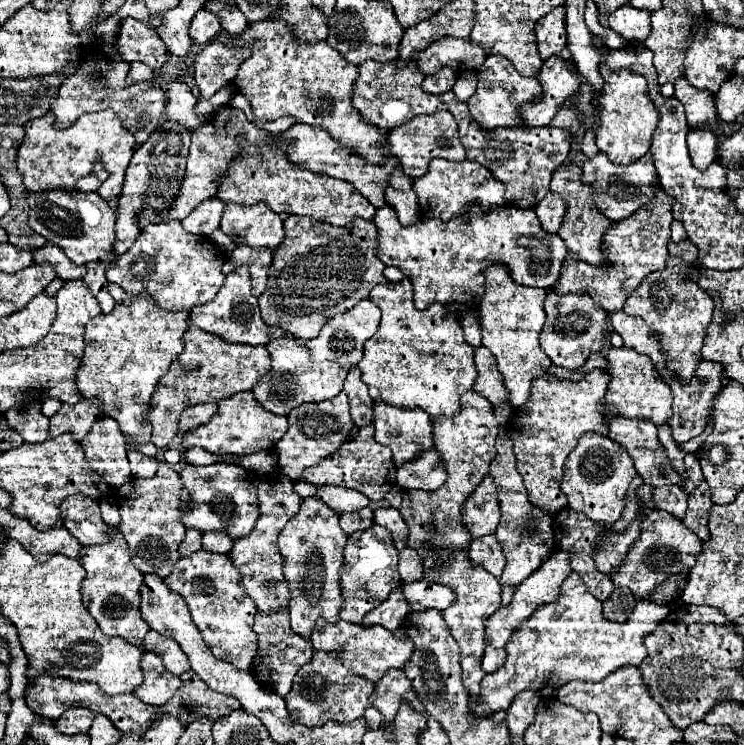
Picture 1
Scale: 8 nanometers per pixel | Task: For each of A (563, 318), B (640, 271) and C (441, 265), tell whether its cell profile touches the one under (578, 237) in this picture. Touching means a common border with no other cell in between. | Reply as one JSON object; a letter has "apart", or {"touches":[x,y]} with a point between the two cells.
{"A":"apart","B":{"touches":[605,252]},"C":{"touches":[564,242]}}

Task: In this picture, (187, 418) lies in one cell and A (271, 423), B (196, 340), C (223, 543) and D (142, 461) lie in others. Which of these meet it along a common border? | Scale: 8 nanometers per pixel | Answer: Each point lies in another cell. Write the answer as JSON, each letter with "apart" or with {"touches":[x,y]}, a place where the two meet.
{"A":{"touches":[203,423]},"B":{"touches":[191,405]},"C":"apart","D":"apart"}

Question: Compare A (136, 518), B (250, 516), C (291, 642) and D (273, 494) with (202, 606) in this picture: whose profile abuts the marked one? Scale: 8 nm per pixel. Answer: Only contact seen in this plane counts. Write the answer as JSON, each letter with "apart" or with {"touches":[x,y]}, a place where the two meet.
{"A":{"touches":[172,567]},"B":"apart","C":{"touches":[257,641]},"D":{"touches":[240,584]}}

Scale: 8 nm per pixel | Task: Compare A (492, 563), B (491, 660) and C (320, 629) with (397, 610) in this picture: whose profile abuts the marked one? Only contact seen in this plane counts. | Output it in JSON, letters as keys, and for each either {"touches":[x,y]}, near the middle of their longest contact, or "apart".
{"A":"apart","B":"apart","C":{"touches":[380,625]}}

